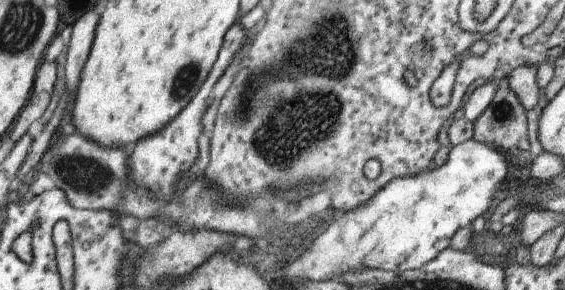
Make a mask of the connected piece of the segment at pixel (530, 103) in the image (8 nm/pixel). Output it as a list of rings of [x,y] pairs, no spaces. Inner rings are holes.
[[[528,64],[516,67],[507,75],[511,89],[518,96],[525,111],[536,108],[536,104],[538,104],[540,92],[536,75],[537,66]]]

